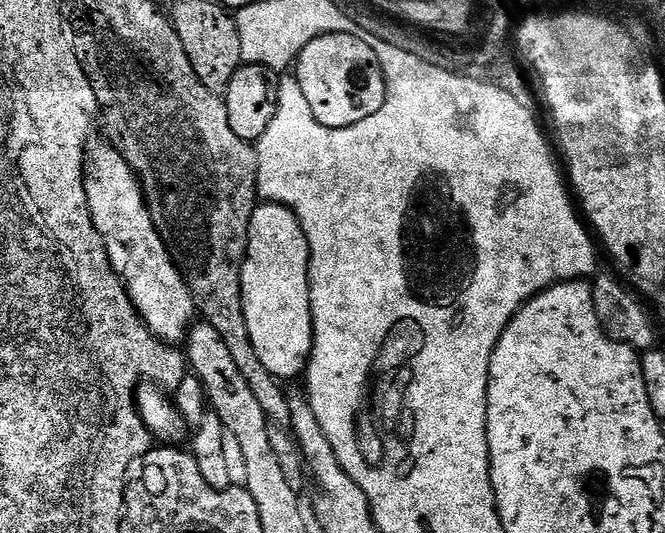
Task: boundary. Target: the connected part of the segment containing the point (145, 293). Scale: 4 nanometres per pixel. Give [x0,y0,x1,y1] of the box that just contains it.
[84,143,197,346]

